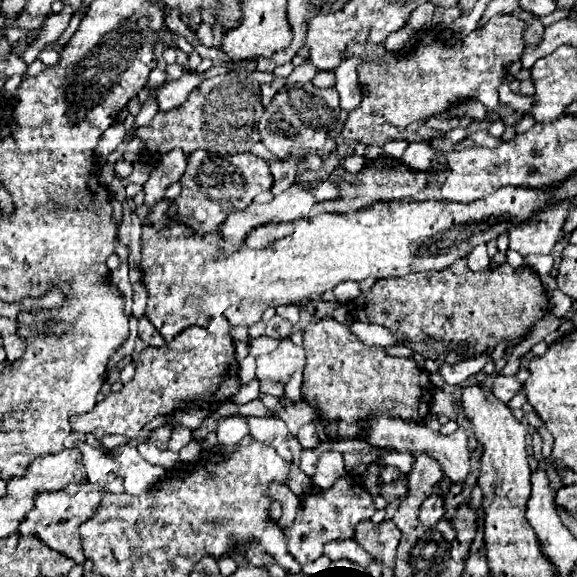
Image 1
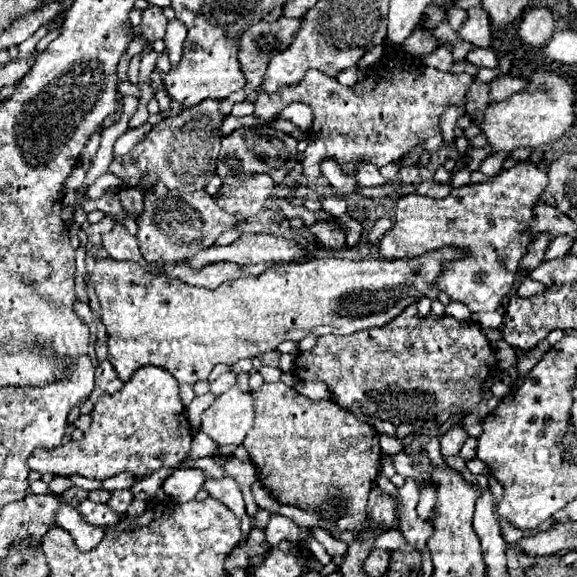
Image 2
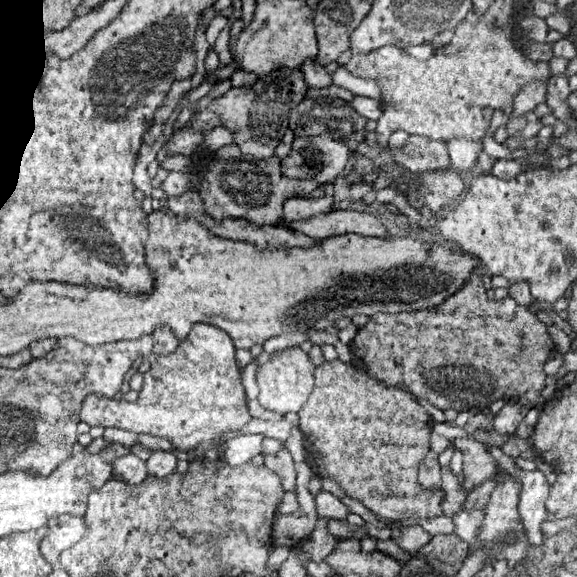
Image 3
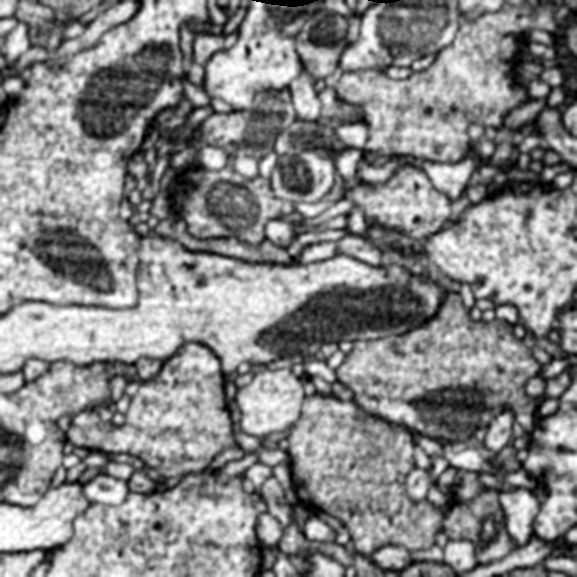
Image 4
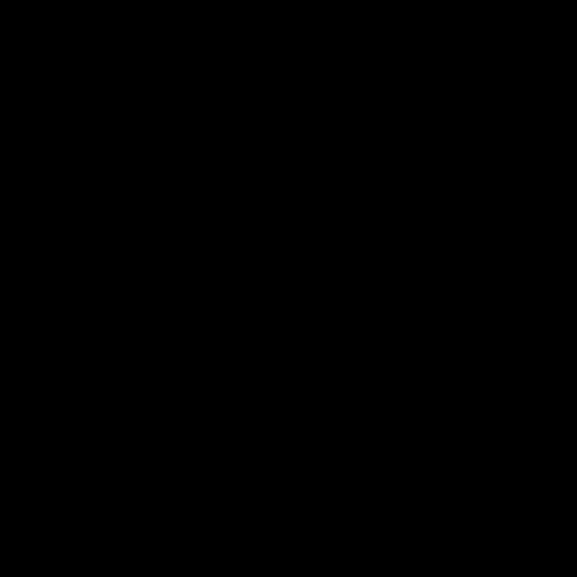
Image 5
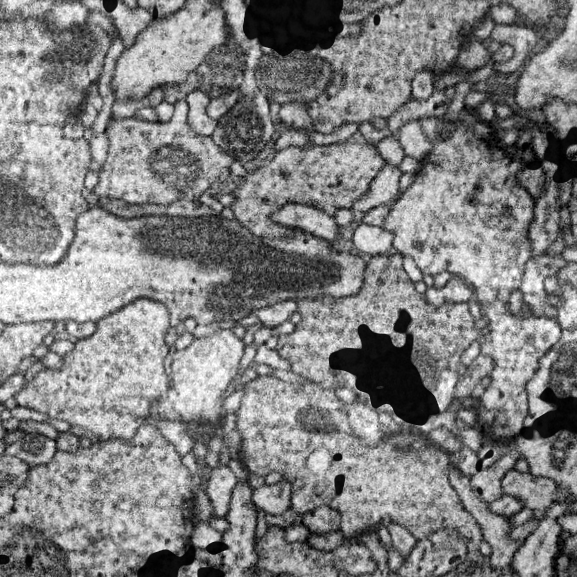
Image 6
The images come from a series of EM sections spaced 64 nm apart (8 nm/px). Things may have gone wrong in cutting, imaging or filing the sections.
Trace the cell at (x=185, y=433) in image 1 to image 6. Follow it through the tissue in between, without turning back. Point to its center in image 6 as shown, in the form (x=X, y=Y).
(x=66, y=441)

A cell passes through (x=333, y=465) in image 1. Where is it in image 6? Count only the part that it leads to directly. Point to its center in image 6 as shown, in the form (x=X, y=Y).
(x=273, y=500)

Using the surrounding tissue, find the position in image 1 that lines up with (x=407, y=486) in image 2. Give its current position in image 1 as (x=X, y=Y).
(x=459, y=431)

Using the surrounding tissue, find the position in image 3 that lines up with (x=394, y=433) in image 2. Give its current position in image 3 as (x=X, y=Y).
(x=447, y=413)

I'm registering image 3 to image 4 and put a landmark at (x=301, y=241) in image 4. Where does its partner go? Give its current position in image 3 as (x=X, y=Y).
(x=314, y=217)

